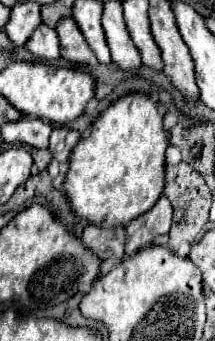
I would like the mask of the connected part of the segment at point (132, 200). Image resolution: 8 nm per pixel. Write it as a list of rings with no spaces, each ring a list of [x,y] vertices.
[[[130,93],[112,103],[94,121],[90,135],[84,135],[76,149],[72,149],[64,179],[72,213],[80,221],[122,227],[144,215],[160,199],[164,189],[166,147],[168,139],[156,101],[148,95]]]

